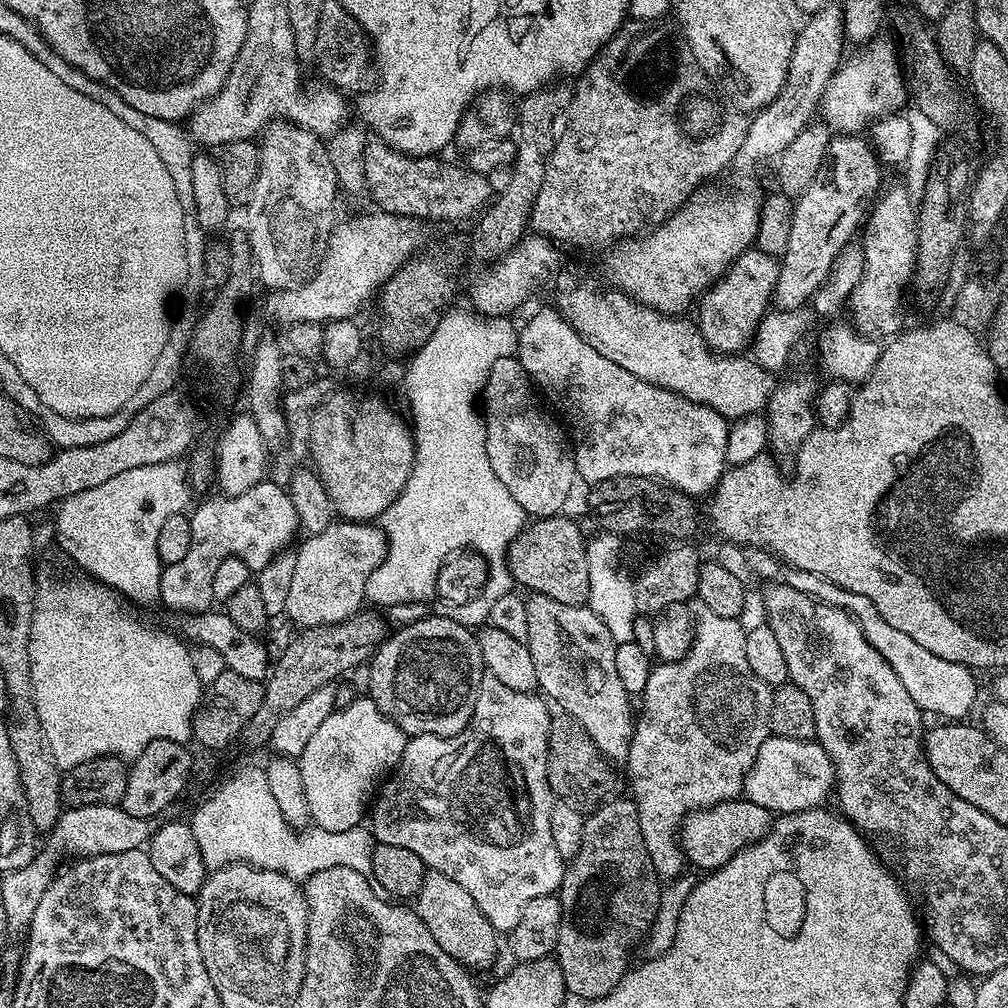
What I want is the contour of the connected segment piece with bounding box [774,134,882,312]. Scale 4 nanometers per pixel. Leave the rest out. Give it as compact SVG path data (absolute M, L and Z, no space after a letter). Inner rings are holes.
M836 134L829 139L828 153L818 170L818 178L810 182L806 194L795 201L792 210L792 225L790 226L790 243L786 246L780 260L780 274L776 283L774 304L777 309L786 312L796 312L804 303L811 301L828 278L836 264L838 254L847 244L853 243L852 236L861 231L862 225L881 191L880 171L882 165L876 159L872 145L860 134Z

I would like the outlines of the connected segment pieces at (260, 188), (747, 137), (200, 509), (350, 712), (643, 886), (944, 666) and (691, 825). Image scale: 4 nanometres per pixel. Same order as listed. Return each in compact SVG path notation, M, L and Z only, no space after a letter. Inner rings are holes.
M273 122L259 137L260 165L254 190L246 205L248 212L248 241L252 247L252 261L256 263L255 275L265 284L265 289L286 291L306 283L318 270L332 229L338 223L336 217L336 192L338 185L334 167L327 158L327 147L321 137L299 128L297 124Z
M828 2L805 20L808 21L805 22L804 29L795 33L796 41L790 54L790 66L786 70L786 82L778 98L774 98L774 102L755 113L748 128L743 129L742 147L738 149L734 161L734 168L740 172L756 172L767 160L768 163L775 161L782 154L782 150L786 150L786 146L790 146L790 142L798 138L802 129L813 123L826 86L845 59L846 37L839 3Z
M265 482L246 490L246 494L226 496L215 494L190 512L190 546L182 562L167 565L160 574L159 603L179 614L207 612L213 607L214 570L227 556L275 558L300 528L294 502L287 491L275 482Z
M371 698L354 699L350 706L332 712L298 758L311 823L331 832L357 827L386 777L400 763L405 743L403 730Z
M609 798L591 809L584 817L578 854L567 861L558 889L562 922L558 926L554 956L564 975L564 986L569 997L577 996L581 1002L597 1000L618 986L618 982L630 970L630 964L624 961L628 956L628 940L647 933L658 908L661 891L662 881L650 862L650 854L642 838L636 803L630 798Z
M800 578L795 581L794 587L805 592L807 596L821 600L823 604L840 608L854 617L860 623L860 629L866 634L870 646L874 646L874 650L878 650L878 654L882 654L882 658L888 663L890 670L894 670L894 674L898 674L902 686L906 686L910 698L914 698L921 713L933 712L934 715L940 716L936 718L941 721L960 722L967 717L964 715L975 706L976 680L972 677L975 676L973 669L958 662L946 662L946 658L938 658L938 654L930 654L930 650L918 646L918 642L914 642L914 638L910 638L908 635L902 634L902 630L894 630L894 626L890 626L890 622L886 622L882 618L882 614L878 614L878 610L874 610L870 598L866 598L862 594L854 594L850 590L842 590L842 586L819 578Z
M746 798L727 800L702 812L693 812L684 817L680 825L678 839L684 859L689 865L703 870L721 868L734 854L738 854L746 846L758 842L772 829L773 813L762 806L750 802Z

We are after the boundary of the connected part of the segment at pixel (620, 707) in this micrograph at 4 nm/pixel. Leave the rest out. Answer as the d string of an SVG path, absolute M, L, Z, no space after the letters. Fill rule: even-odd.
M532 594L526 600L526 630L530 658L534 658L534 670L538 670L539 691L549 701L557 700L560 703L559 711L580 723L582 730L590 734L594 746L604 755L605 760L627 761L634 715L632 716L632 704L628 701L631 700L630 693L626 686L622 686L622 681L614 670L614 650L617 644L612 640L610 631L603 625L602 620L585 605L567 604L554 598Z

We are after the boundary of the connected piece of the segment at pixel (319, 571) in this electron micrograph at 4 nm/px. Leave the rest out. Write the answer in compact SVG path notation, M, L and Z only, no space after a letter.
M334 520L321 534L308 536L305 541L294 554L294 577L286 598L287 619L305 629L331 627L355 616L365 603L367 579L384 564L388 553L383 529L368 522Z

